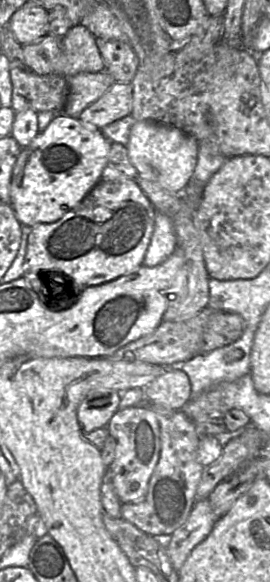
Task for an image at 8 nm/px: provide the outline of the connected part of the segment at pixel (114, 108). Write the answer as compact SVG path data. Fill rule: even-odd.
M114 83L99 99L85 108L77 119L101 130L105 125L130 116L133 109L131 83Z

